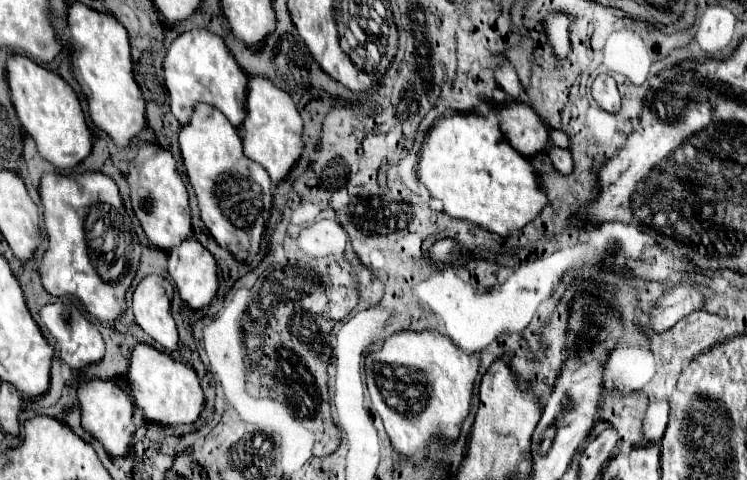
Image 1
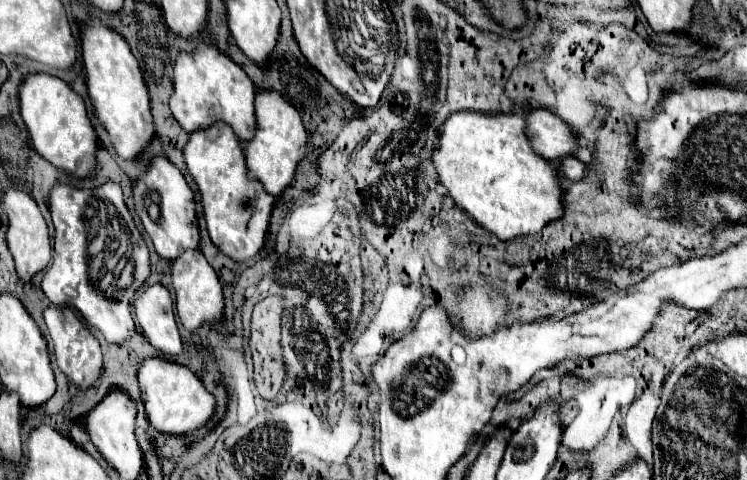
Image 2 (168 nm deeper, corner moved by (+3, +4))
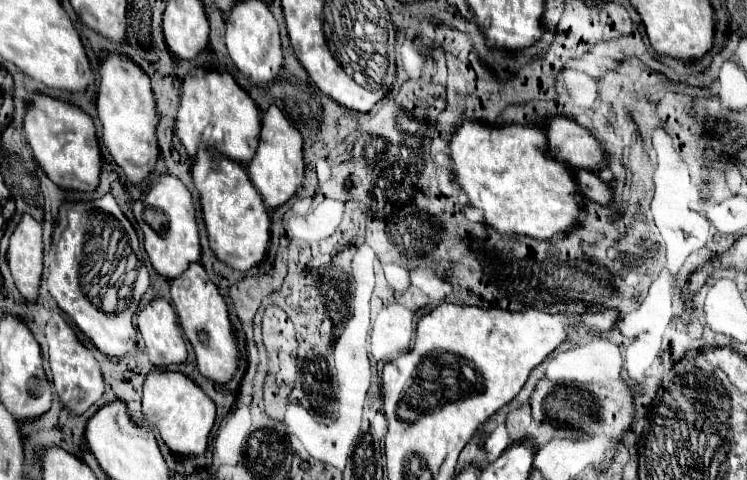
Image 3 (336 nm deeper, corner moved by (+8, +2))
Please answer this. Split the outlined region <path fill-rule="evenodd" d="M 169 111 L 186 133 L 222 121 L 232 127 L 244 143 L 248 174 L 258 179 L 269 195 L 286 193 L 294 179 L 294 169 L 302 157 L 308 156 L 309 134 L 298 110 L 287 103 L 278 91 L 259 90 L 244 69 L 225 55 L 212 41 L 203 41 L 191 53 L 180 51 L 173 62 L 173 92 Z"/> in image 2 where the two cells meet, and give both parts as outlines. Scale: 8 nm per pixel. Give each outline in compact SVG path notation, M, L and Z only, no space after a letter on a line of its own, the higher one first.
M203 41L191 53L180 51L173 62L173 92L169 111L186 133L222 121L232 127L241 143L256 132L254 83L244 69L225 55L212 41Z
M257 90L254 102L256 132L252 139L244 143L244 156L248 174L258 179L269 195L279 197L286 193L290 181L294 179L294 169L302 157L308 156L309 134L304 128L298 110L287 103L284 97L273 90Z

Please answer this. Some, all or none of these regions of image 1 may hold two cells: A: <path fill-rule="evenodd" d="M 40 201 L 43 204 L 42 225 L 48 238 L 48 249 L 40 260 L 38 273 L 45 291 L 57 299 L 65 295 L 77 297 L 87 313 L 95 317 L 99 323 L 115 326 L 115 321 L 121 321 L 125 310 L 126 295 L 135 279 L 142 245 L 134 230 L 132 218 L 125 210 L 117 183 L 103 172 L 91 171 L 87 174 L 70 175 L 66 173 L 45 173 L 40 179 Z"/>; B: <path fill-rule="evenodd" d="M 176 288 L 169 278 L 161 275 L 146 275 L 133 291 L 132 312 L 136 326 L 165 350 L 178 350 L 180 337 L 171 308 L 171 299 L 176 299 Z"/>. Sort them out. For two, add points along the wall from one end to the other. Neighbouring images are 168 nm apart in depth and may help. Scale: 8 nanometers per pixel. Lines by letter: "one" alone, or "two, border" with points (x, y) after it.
A: one
B: one

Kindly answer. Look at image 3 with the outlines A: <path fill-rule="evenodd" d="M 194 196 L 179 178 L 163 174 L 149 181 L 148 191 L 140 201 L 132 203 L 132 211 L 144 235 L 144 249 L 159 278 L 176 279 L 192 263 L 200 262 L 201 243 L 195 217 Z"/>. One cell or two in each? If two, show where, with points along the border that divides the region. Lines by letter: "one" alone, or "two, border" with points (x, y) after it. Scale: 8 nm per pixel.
A: one

